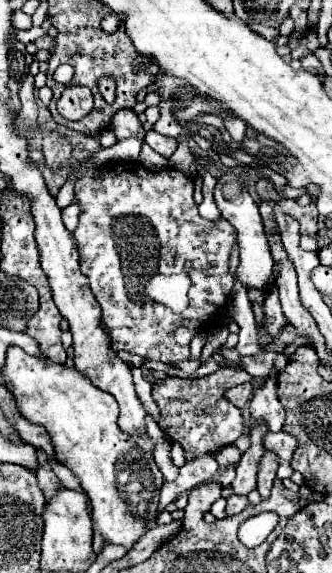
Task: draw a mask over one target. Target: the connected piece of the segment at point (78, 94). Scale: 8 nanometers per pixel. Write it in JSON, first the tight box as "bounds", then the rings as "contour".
{"bounds":[57,85,93,121],"contour":[[[67,85],[67,89],[61,93],[57,101],[57,111],[71,121],[83,119],[91,109],[93,109],[93,95],[87,87]]]}

